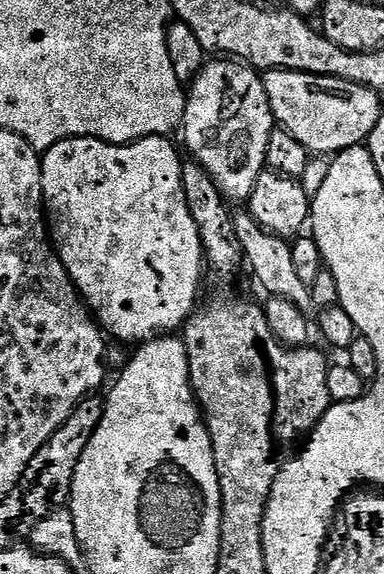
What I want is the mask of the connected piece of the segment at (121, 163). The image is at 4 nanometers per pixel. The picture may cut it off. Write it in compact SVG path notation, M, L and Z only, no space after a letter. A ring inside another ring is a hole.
M170 136L146 137L140 141L130 141L128 145L114 145L96 137L70 137L49 147L41 157L41 187L43 188L43 203L45 206L45 220L49 226L49 236L54 244L55 252L59 254L65 271L71 276L75 290L87 303L96 322L101 326L108 338L119 343L142 343L152 341L155 337L174 334L182 330L192 313L197 308L195 300L199 297L199 284L205 273L205 258L203 244L197 223L193 223L193 215L189 215L189 207L185 203L183 190L184 158L179 158L175 145Z

